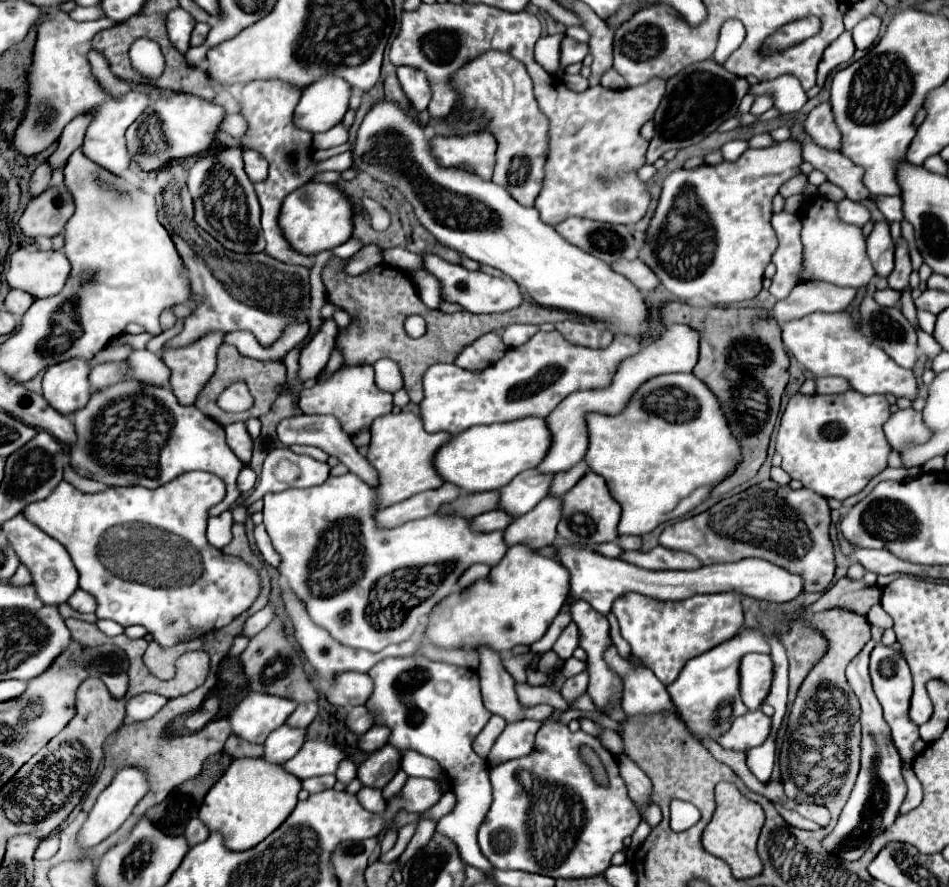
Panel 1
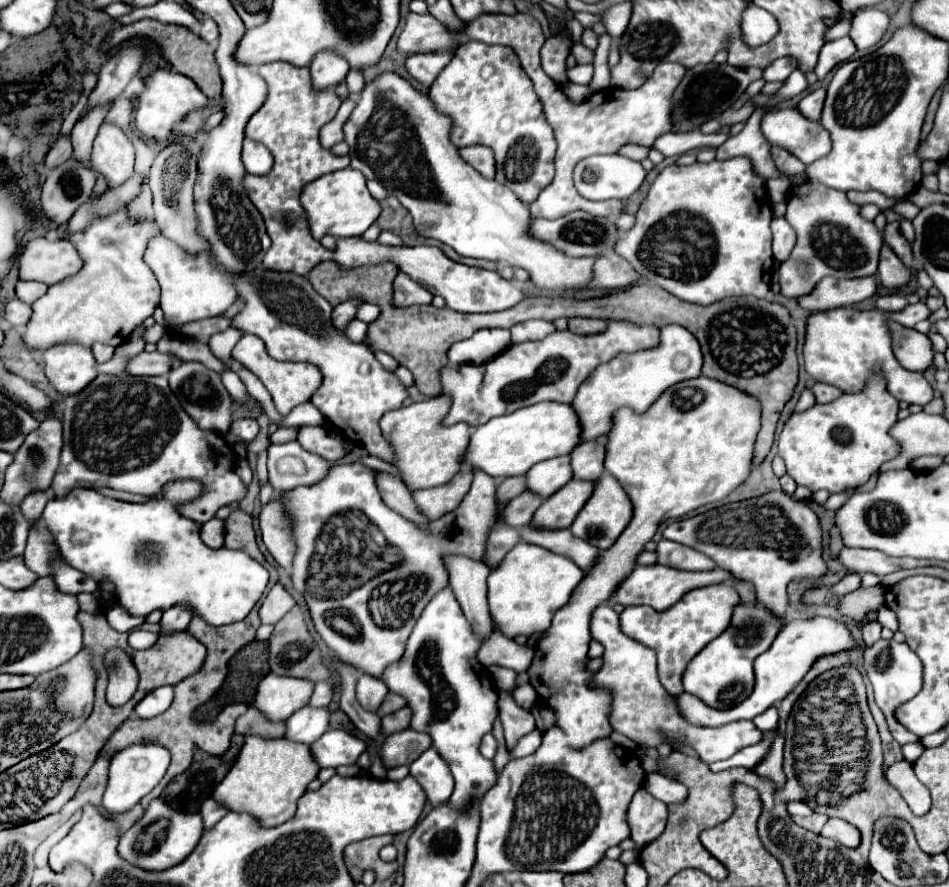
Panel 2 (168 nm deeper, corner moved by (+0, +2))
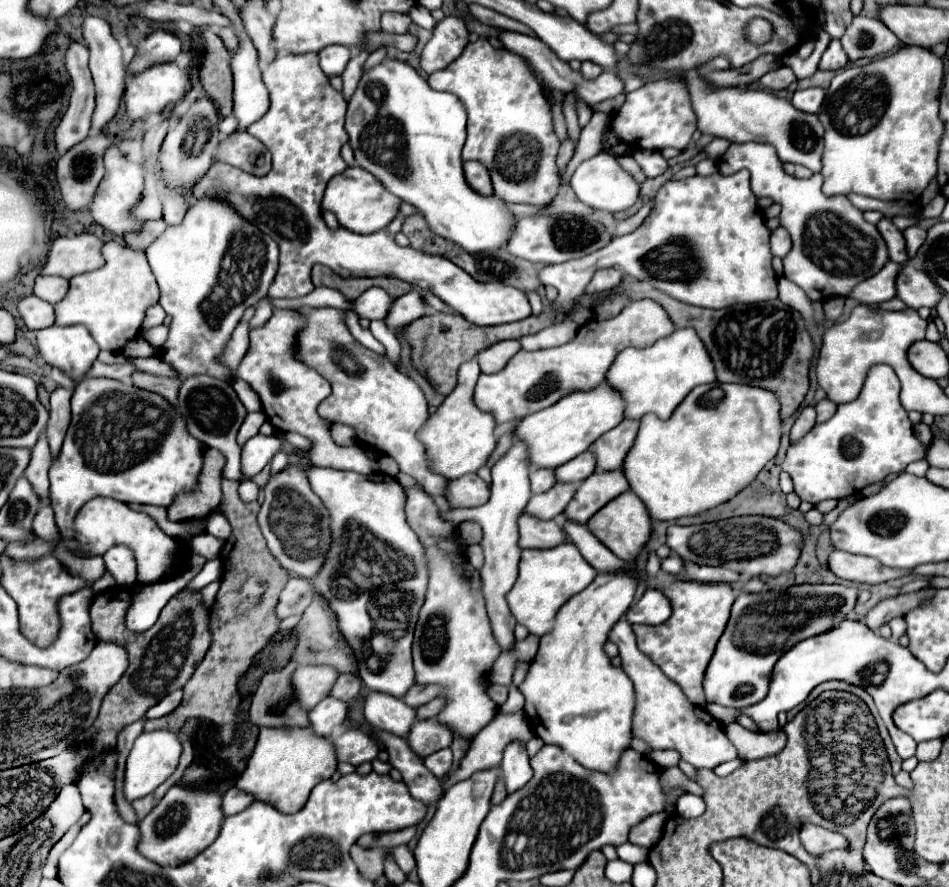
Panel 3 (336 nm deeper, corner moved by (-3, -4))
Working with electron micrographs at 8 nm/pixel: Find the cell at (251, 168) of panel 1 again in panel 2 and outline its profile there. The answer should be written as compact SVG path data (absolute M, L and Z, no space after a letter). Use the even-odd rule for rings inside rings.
M245 138L245 142L243 142L243 164L245 164L245 170L249 174L263 176L273 168L273 156L269 154L269 150L263 144Z

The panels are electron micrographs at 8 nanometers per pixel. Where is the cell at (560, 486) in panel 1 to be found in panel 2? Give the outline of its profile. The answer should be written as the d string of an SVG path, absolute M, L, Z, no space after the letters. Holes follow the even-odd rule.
M605 436L589 440L571 452L571 468L575 480L597 480L603 474Z

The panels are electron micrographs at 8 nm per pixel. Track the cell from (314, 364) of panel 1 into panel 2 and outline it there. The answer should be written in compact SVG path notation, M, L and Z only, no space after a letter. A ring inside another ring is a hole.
M359 298L347 300L347 302L343 302L343 304L339 304L339 306L333 308L331 318L333 318L333 326L337 326L337 330L345 330L345 326L349 324L349 320L355 318L355 308L357 308L357 304L361 304Z

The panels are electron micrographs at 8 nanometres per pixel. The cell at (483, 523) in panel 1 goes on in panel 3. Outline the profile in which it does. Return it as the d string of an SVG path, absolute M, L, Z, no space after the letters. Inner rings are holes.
M556 484L548 492L532 496L524 510L536 518L544 518L544 520L556 518L558 514L562 514L566 510L566 506L574 498L576 490L578 490L578 484Z

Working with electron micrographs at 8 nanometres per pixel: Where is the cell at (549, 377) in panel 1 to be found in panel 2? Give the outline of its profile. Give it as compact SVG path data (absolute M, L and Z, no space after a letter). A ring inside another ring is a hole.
M609 320L605 332L595 336L579 336L569 330L553 332L537 342L513 344L509 350L493 358L487 364L465 364L465 366L443 366L441 368L441 394L451 398L449 414L441 424L465 422L469 426L479 426L495 416L511 414L519 408L537 402L571 402L583 380L601 364L613 360L613 356L623 352L637 352L651 348L659 342L659 328L655 326L635 326L629 322Z

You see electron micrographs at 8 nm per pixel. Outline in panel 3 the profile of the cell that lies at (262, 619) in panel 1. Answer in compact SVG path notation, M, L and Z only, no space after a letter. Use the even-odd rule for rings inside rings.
M292 578L280 594L280 602L276 606L276 614L280 618L288 618L294 614L302 614L312 602L316 590L308 578Z

